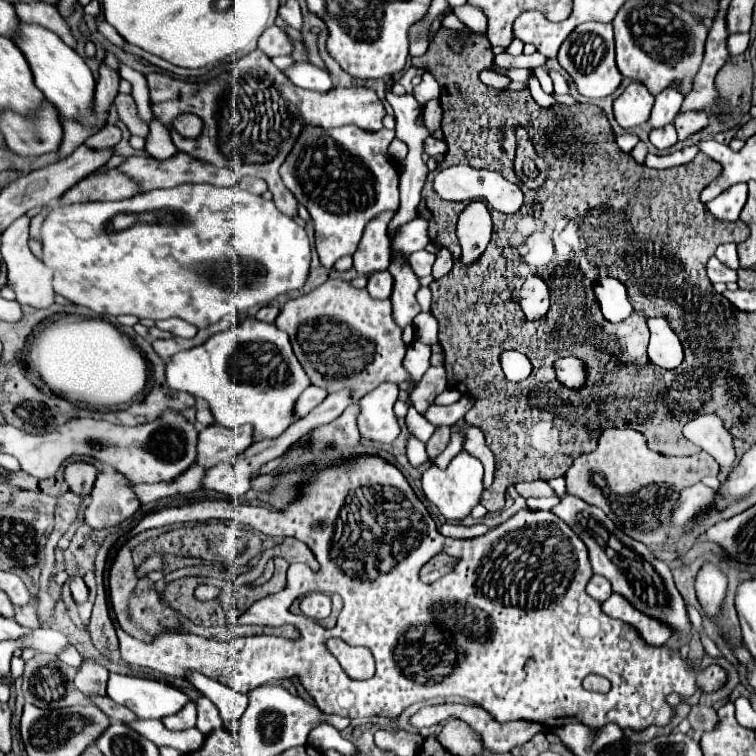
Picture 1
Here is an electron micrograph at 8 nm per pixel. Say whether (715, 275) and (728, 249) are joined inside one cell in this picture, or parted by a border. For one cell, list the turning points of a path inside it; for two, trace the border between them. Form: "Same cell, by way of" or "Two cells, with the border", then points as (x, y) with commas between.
Two cells, with the border (714, 256), (723, 265), (729, 267), (729, 269), (736, 270)

